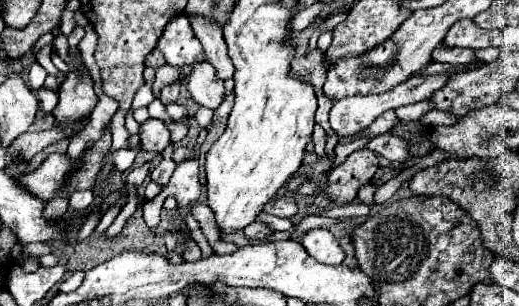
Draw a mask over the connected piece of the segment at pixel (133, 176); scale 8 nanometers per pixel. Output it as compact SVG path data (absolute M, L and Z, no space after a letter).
M145 163L145 165L137 167L137 169L133 169L133 171L131 171L131 173L125 177L125 185L133 185L133 187L139 187L139 185L145 181L147 173L149 173L149 163Z

